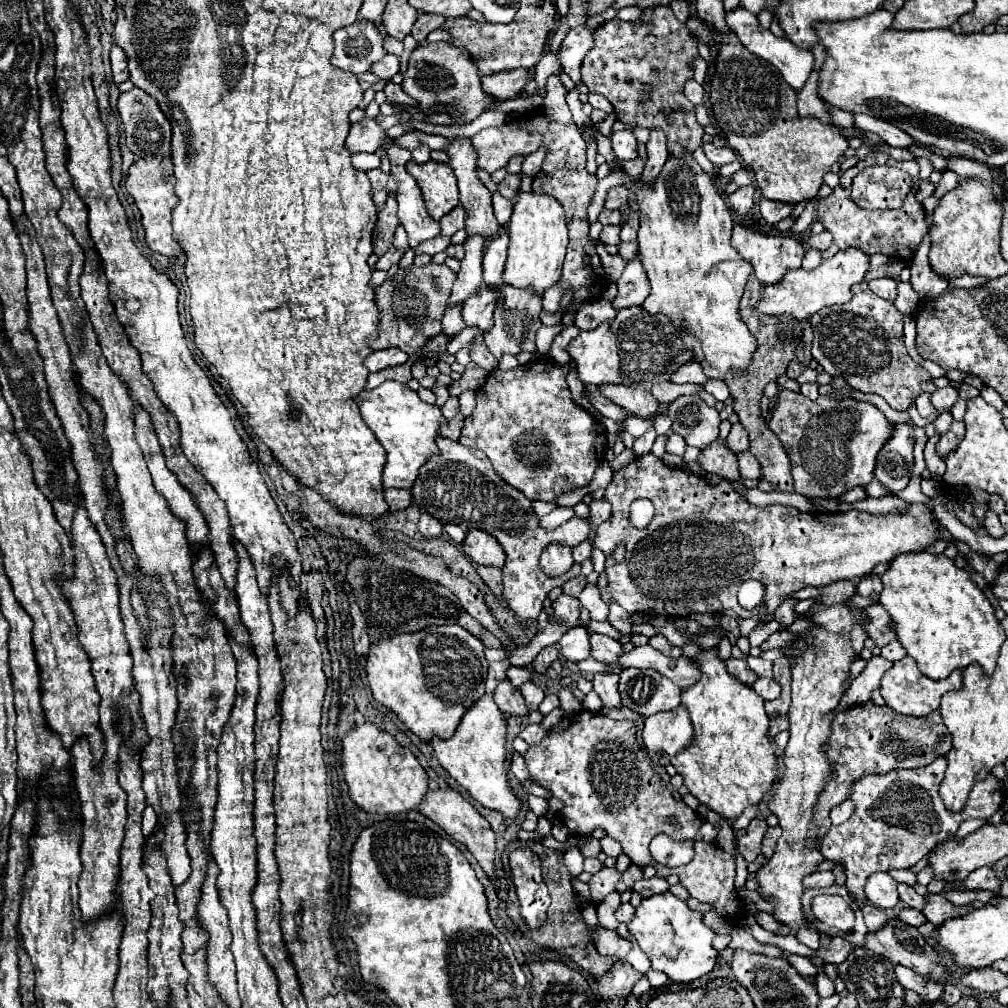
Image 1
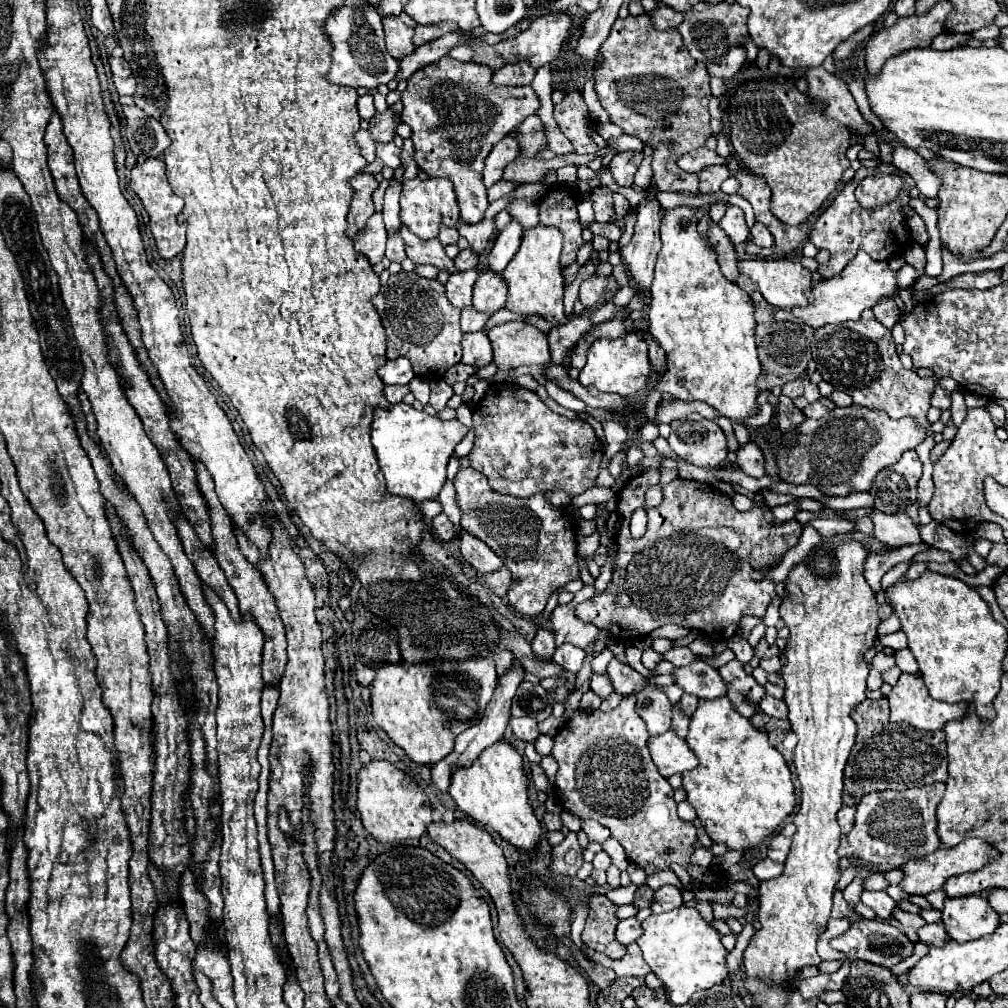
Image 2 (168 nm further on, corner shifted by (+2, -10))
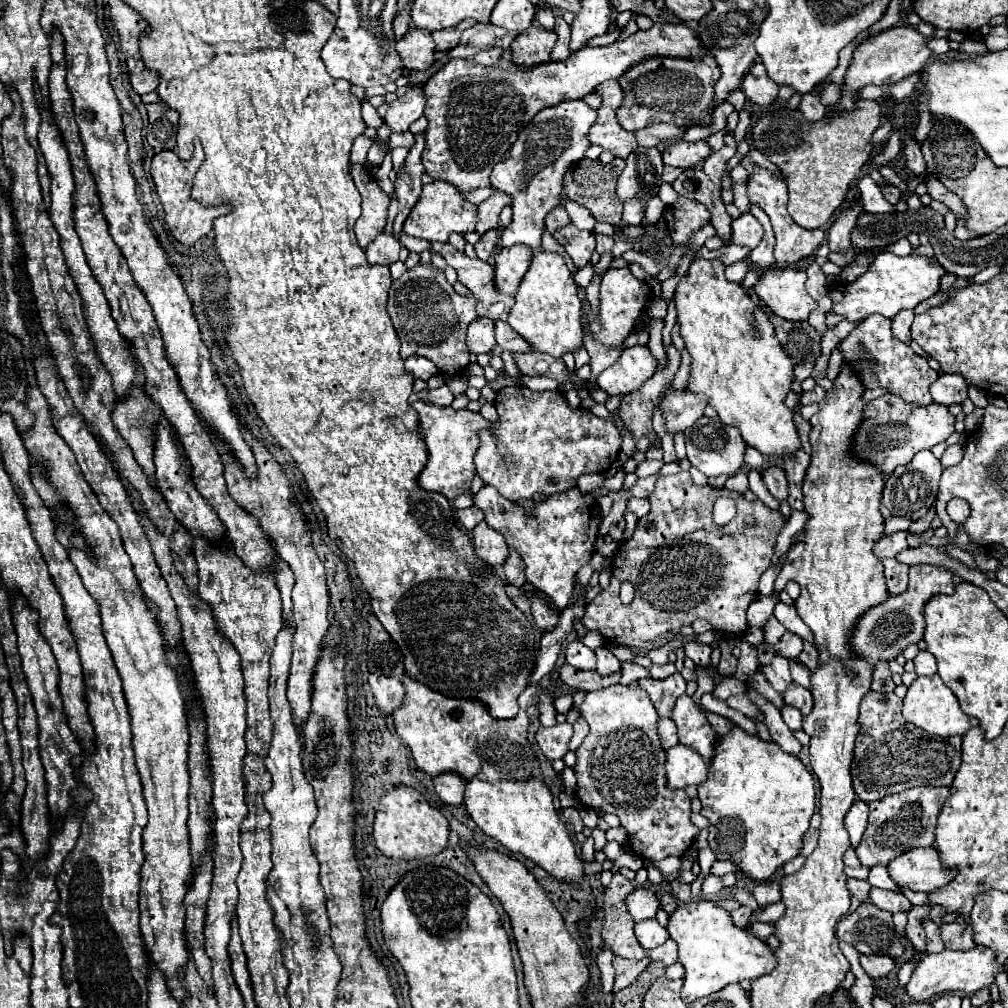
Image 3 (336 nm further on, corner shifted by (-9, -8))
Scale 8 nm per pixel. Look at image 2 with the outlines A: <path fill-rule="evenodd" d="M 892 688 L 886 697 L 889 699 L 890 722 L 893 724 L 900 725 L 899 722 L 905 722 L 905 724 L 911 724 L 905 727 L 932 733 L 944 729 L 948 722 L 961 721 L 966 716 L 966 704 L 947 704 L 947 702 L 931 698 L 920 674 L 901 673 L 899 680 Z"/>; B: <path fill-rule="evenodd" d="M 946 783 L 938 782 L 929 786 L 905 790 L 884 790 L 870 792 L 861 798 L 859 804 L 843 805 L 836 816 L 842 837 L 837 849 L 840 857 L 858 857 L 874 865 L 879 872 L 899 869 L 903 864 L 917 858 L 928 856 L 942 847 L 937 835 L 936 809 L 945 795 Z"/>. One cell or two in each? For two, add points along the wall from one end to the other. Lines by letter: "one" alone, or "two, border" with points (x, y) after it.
A: one
B: two, border (856, 805), (852, 827), (847, 833), (842, 835)

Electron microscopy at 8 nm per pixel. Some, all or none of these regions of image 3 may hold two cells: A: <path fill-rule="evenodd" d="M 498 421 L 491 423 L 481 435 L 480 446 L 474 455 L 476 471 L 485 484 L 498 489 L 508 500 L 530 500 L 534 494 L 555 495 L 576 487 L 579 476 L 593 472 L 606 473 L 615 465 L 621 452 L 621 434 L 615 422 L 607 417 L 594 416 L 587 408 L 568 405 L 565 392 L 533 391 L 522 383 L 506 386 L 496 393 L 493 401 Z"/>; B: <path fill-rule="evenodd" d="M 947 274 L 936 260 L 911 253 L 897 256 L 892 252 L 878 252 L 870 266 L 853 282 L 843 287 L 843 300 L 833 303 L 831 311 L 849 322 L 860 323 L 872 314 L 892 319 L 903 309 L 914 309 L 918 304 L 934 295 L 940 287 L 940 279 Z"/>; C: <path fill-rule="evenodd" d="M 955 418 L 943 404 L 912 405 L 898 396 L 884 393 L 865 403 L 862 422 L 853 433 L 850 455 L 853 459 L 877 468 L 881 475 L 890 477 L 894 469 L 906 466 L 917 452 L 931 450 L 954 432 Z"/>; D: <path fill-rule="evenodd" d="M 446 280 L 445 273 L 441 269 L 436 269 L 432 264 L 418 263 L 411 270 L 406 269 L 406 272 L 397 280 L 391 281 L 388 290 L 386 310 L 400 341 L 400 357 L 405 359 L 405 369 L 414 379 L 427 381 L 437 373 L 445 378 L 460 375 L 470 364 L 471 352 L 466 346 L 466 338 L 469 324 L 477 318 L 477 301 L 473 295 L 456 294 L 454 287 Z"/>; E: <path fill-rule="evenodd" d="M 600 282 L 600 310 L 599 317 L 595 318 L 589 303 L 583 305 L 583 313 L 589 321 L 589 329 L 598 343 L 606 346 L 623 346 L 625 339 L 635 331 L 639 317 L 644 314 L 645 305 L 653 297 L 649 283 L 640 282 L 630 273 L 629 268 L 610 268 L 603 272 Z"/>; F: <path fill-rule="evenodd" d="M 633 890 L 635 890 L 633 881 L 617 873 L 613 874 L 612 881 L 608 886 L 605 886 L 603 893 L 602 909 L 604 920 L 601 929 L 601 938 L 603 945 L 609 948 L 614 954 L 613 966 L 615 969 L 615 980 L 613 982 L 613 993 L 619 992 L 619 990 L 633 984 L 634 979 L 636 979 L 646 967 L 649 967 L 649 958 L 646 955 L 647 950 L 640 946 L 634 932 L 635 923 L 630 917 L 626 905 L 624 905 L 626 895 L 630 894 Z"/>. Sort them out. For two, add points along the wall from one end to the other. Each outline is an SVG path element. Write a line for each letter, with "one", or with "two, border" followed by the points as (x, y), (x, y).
A: one
B: one
C: one
D: two, border (404, 358), (410, 355), (423, 355), (435, 365), (438, 372)
E: one
F: two, border (614, 955), (636, 959), (646, 957)

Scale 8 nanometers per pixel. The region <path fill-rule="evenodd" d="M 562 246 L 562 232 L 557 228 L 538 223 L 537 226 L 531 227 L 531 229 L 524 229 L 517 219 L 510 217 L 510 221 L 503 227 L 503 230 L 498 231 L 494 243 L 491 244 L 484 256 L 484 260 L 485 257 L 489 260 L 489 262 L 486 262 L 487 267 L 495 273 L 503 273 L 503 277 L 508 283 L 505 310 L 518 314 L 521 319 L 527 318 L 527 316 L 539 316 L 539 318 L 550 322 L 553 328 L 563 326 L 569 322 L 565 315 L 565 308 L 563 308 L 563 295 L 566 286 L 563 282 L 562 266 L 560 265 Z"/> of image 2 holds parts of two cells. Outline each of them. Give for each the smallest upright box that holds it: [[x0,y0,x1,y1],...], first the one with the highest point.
[[484,216,524,273],[503,223,569,328]]

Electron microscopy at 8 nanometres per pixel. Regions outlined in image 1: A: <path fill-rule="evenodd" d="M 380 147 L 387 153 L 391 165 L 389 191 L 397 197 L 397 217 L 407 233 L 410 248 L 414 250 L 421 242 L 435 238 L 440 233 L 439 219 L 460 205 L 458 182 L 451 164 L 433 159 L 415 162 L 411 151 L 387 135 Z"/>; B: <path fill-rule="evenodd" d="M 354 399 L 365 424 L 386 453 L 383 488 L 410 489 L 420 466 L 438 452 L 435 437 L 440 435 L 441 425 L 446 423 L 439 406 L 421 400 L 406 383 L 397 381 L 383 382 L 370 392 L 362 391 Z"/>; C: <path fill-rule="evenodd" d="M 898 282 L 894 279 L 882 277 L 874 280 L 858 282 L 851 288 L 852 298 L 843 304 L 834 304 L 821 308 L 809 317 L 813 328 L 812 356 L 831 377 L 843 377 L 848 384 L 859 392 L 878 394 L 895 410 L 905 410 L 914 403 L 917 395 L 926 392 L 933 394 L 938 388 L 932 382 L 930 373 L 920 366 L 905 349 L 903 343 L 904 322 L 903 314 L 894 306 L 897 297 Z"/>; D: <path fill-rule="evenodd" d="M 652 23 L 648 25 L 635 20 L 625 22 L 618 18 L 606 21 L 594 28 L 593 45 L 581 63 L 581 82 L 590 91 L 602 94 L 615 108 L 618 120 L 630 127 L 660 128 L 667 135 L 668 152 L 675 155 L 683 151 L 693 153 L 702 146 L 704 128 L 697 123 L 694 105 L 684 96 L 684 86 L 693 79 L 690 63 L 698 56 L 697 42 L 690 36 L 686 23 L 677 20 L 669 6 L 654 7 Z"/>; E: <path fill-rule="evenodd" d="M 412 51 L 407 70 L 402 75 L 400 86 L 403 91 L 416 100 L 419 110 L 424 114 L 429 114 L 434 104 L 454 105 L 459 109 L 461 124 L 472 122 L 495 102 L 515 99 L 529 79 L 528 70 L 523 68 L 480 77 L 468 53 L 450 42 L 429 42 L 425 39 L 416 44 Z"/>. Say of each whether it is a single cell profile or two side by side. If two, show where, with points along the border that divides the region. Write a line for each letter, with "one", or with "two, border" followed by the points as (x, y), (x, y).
A: two, border (411, 159), (405, 164), (405, 169), (417, 184), (426, 211), (437, 221)
B: one
C: two, border (868, 284), (868, 287), (874, 293), (893, 302)
D: one
E: two, border (480, 77), (481, 88), (495, 101)

